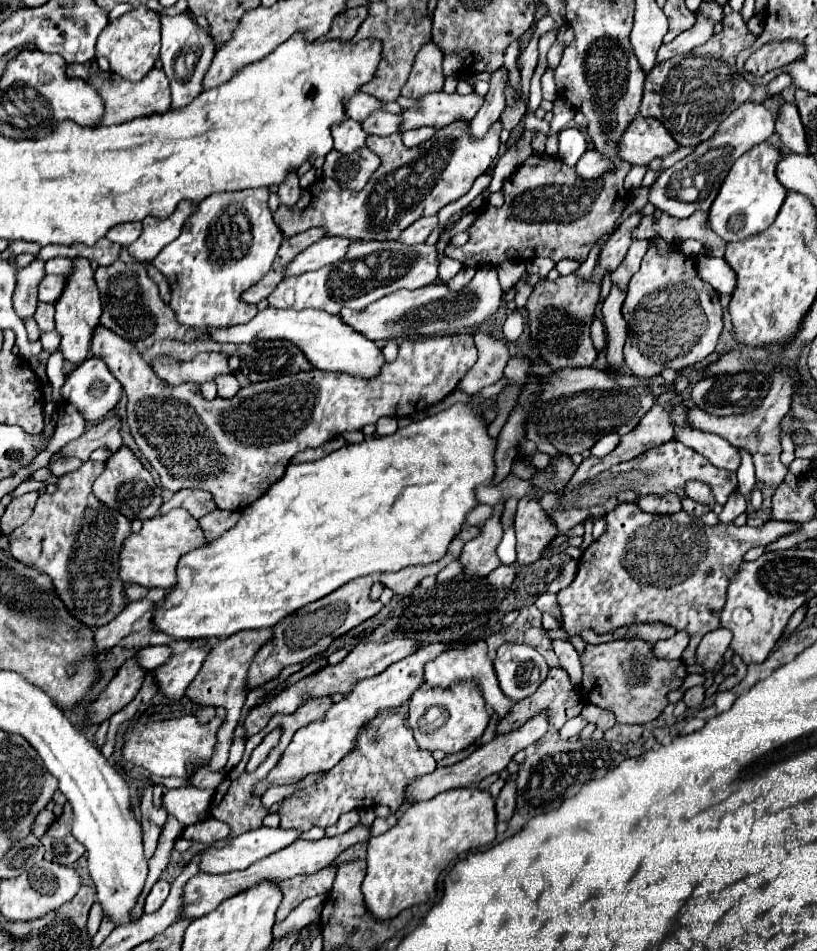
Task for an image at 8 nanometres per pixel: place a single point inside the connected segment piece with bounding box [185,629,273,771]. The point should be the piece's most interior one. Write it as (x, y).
(221, 680)

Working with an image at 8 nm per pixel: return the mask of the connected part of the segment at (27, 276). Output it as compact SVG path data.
M11 255L8 261L17 269L17 289L13 295L13 307L19 317L33 317L37 309L37 283L45 277L45 261L33 259L27 267L16 265L16 257Z

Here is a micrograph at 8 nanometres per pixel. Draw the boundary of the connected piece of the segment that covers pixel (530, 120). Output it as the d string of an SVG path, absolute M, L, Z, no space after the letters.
M534 113L529 114L525 123L525 129L541 131L546 138L548 138L550 131L549 123L543 119L538 119Z

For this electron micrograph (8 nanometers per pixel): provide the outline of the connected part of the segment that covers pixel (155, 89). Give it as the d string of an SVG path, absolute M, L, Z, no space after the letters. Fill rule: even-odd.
M69 63L67 75L85 79L87 83L89 83L89 75L91 75L91 85L95 91L99 91L99 95L105 103L103 117L99 119L101 125L125 123L125 121L131 121L131 119L141 117L141 115L153 115L153 113L167 111L171 107L171 93L169 93L169 85L167 85L167 77L165 77L163 69L151 69L145 75L145 79L141 79L137 83L121 79L121 75L111 75L111 73L103 73L103 71L91 71L89 73L89 63Z

